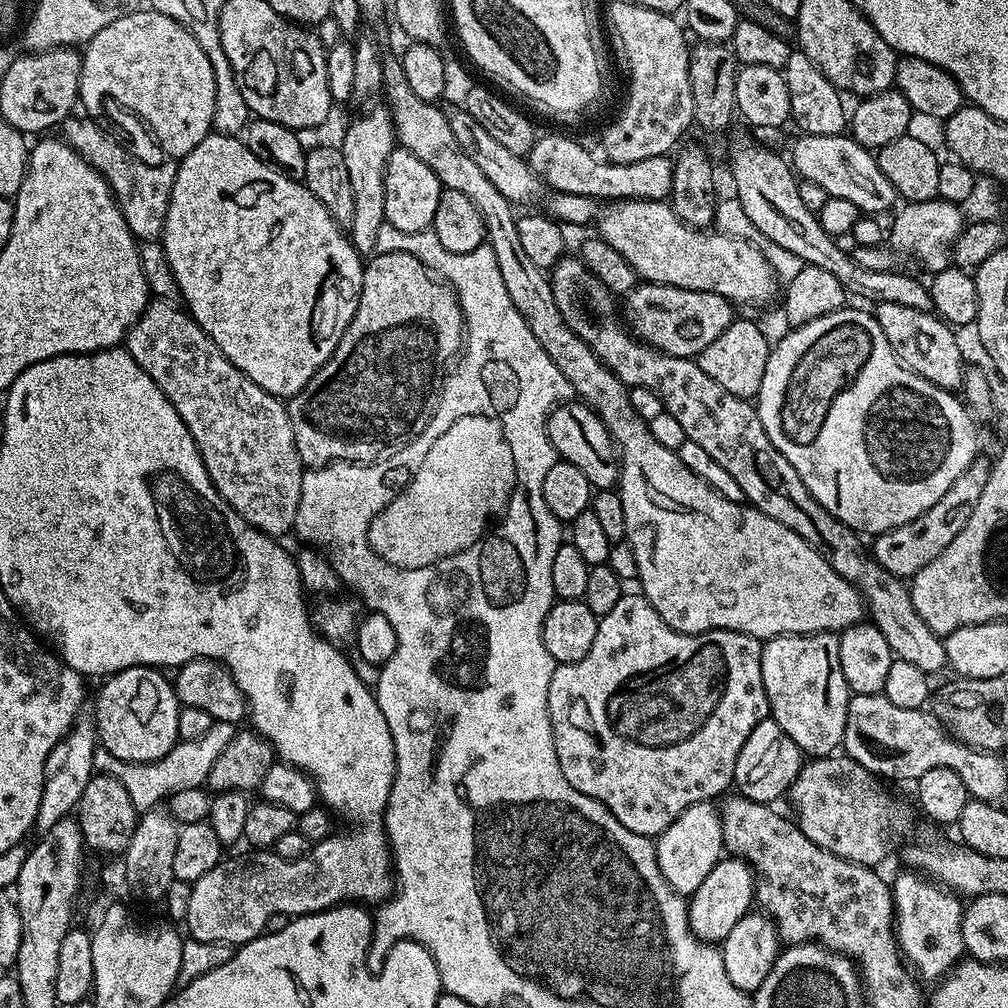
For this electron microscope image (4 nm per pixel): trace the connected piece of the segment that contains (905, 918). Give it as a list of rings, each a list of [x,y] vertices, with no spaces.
[[[904,870],[896,881],[891,881],[890,887],[896,907],[896,943],[900,946],[901,956],[921,981],[943,980],[949,969],[965,955],[962,942],[965,905],[961,897],[915,870]]]

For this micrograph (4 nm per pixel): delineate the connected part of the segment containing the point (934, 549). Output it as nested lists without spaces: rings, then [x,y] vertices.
[[[983,458],[973,460],[958,482],[954,482],[954,486],[950,486],[950,490],[946,490],[946,494],[942,494],[942,498],[938,498],[930,510],[902,526],[891,528],[889,532],[879,533],[873,539],[876,541],[870,544],[870,554],[890,574],[901,578],[916,576],[926,562],[934,562],[934,558],[938,558],[938,554],[942,554],[942,550],[946,550],[946,546],[958,538],[958,530],[966,526],[970,514],[974,514],[974,506],[978,506],[978,498],[982,498],[982,489],[986,486],[991,469],[992,464]]]

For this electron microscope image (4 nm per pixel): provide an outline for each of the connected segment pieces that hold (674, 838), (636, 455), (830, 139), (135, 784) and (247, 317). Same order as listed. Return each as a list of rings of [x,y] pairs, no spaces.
[[[703,800],[678,814],[661,836],[655,837],[658,870],[666,878],[669,886],[679,896],[688,898],[702,886],[702,881],[710,870],[725,855],[724,835],[720,825],[720,814],[717,805],[710,800]]]
[[[385,55],[383,62],[384,88],[386,89],[386,93],[388,92],[386,107],[392,113],[392,125],[396,127],[396,139],[399,147],[410,150],[410,154],[414,154],[414,158],[419,158],[421,162],[426,162],[426,166],[430,166],[430,170],[434,170],[434,174],[440,179],[440,183],[444,188],[458,190],[458,194],[466,194],[466,198],[470,198],[474,202],[480,216],[484,217],[486,242],[492,247],[494,254],[498,258],[498,274],[502,274],[502,282],[506,285],[506,294],[510,294],[510,302],[514,302],[518,314],[522,314],[522,318],[530,326],[534,338],[538,338],[542,350],[546,350],[546,354],[550,354],[554,366],[558,366],[558,370],[562,370],[562,374],[566,374],[573,393],[583,403],[587,404],[589,408],[594,409],[599,414],[606,426],[606,430],[612,435],[612,440],[620,453],[618,491],[622,498],[622,510],[626,510],[626,543],[634,550],[634,558],[638,562],[636,580],[638,581],[638,585],[640,584],[639,591],[651,602],[654,610],[658,610],[661,618],[675,632],[691,632],[693,634],[697,632],[712,632],[716,628],[724,628],[728,632],[741,632],[747,636],[755,636],[757,638],[811,634],[814,632],[835,632],[839,634],[844,629],[850,627],[850,625],[861,623],[866,616],[866,605],[863,596],[861,596],[859,590],[853,584],[846,582],[846,578],[842,578],[842,574],[838,574],[838,570],[834,570],[830,566],[830,562],[826,562],[826,558],[822,558],[822,554],[818,554],[818,550],[814,550],[814,546],[810,546],[802,538],[798,538],[798,534],[794,534],[794,530],[782,526],[782,522],[774,522],[774,518],[762,514],[758,509],[752,507],[751,504],[739,500],[731,500],[715,492],[710,485],[702,482],[702,478],[698,478],[698,474],[694,474],[694,470],[690,470],[690,466],[682,463],[679,452],[666,450],[666,446],[662,446],[662,442],[658,442],[658,438],[654,438],[654,434],[650,434],[647,420],[642,419],[636,413],[634,406],[630,406],[628,388],[597,358],[594,350],[590,346],[586,346],[586,342],[582,342],[582,338],[578,338],[578,334],[574,334],[574,330],[570,330],[570,326],[566,326],[566,322],[558,310],[558,302],[554,302],[554,290],[552,289],[552,281],[549,273],[543,268],[534,266],[534,261],[526,255],[526,250],[522,246],[520,239],[518,239],[518,226],[516,225],[518,212],[512,201],[504,197],[502,190],[498,190],[498,186],[494,186],[494,182],[490,182],[490,178],[486,178],[486,174],[482,174],[482,169],[470,159],[470,154],[466,154],[466,150],[462,150],[458,138],[454,138],[454,130],[450,130],[448,112],[445,109],[440,109],[439,107],[441,105],[439,103],[418,98],[418,94],[414,94],[414,90],[410,90],[410,86],[406,82],[406,70],[402,70],[400,59],[395,55],[393,57]]]
[[[797,135],[792,144],[790,163],[800,180],[815,182],[822,186],[829,196],[846,198],[846,202],[854,202],[854,206],[864,214],[880,214],[892,203],[897,203],[898,197],[894,186],[890,186],[890,178],[882,174],[875,155],[869,149],[863,148],[851,135],[810,136]]]
[[[215,721],[206,734],[206,738],[198,738],[198,742],[180,740],[166,758],[158,758],[154,762],[122,762],[122,758],[114,758],[110,750],[97,747],[94,754],[94,769],[99,775],[113,776],[126,786],[126,794],[130,794],[130,802],[134,802],[137,813],[143,814],[149,809],[155,809],[161,802],[167,801],[178,790],[190,790],[208,783],[210,766],[218,759],[218,754],[226,750],[230,738],[238,731],[237,725],[230,722]]]
[[[213,131],[206,138],[202,138],[202,142],[198,142],[198,146],[190,150],[190,154],[179,157],[162,243],[166,258],[170,258],[170,270],[174,270],[174,278],[180,287],[183,303],[198,322],[200,329],[216,343],[222,354],[226,354],[231,364],[242,370],[246,378],[250,378],[250,382],[262,386],[262,390],[272,396],[291,398],[298,394],[298,390],[302,390],[302,386],[306,386],[306,382],[310,382],[310,378],[314,378],[319,368],[332,357],[346,326],[350,326],[354,318],[354,310],[362,294],[365,261],[361,253],[356,251],[351,239],[340,232],[343,232],[341,225],[337,224],[336,219],[326,210],[326,206],[322,206],[322,202],[318,202],[318,198],[314,198],[314,194],[310,194],[310,190],[305,188],[301,181],[291,180],[278,170],[266,166],[266,162],[254,158],[243,139],[223,136],[221,132]]]

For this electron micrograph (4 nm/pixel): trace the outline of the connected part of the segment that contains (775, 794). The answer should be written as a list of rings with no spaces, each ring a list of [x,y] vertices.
[[[769,718],[758,722],[758,726],[750,730],[750,738],[742,742],[742,750],[738,750],[738,762],[734,766],[734,784],[739,795],[759,804],[772,804],[791,788],[801,767],[800,747],[785,734],[782,726],[778,726],[775,720]]]

